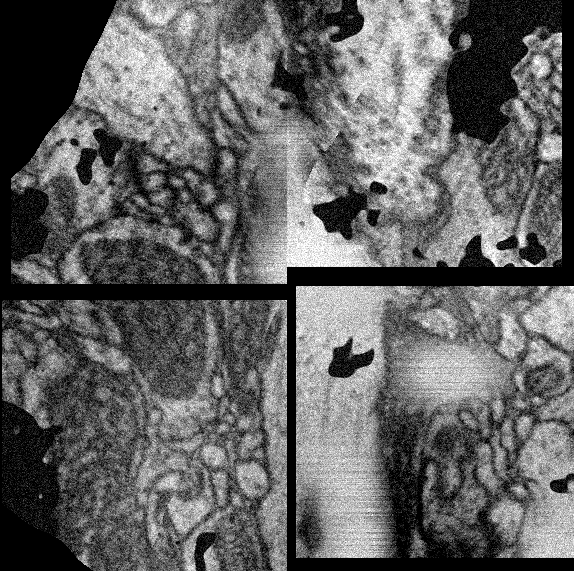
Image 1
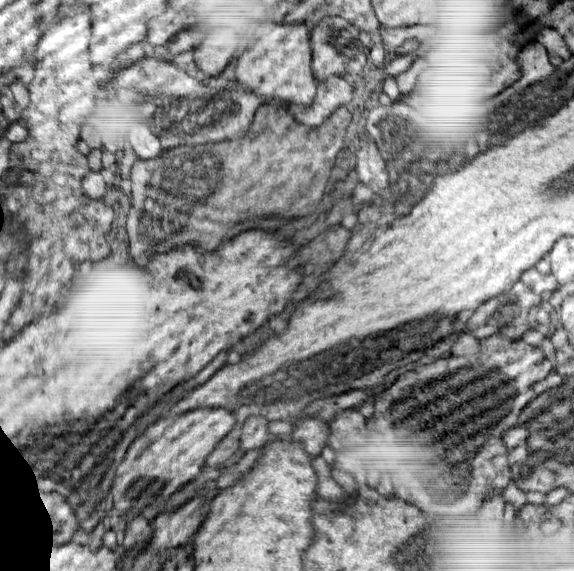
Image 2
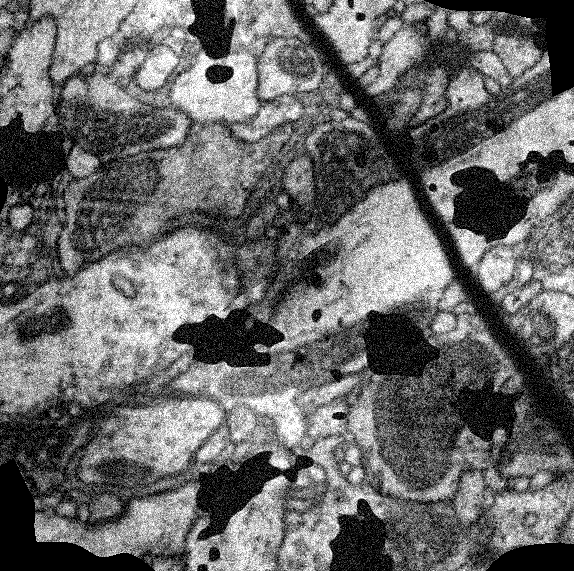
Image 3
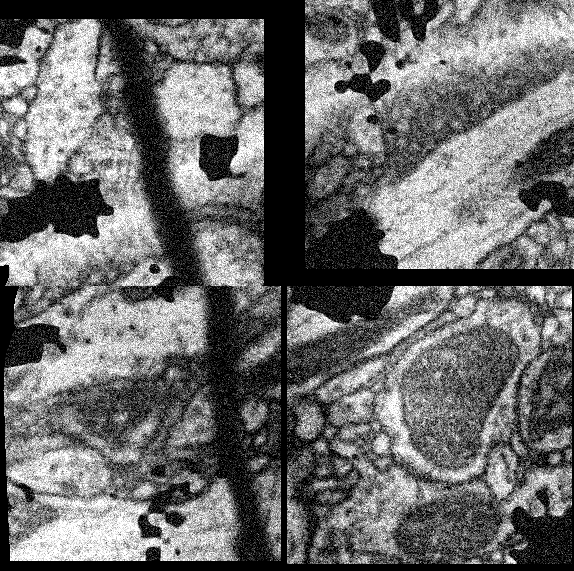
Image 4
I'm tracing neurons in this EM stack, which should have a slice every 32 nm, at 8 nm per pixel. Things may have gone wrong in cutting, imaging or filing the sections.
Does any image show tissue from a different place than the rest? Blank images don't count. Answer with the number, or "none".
none

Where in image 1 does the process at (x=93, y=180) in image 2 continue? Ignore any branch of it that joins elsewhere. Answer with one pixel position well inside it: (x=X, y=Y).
(x=541, y=66)

